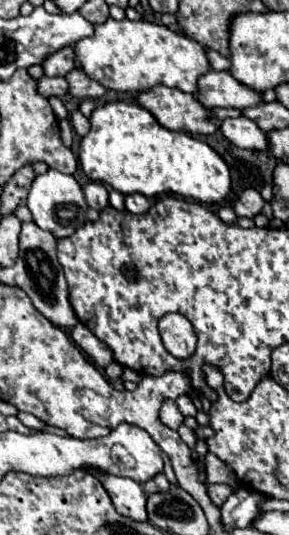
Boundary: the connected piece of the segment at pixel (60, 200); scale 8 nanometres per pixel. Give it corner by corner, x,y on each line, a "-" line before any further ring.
49,169
43,175
37,175
37,179
33,181
33,187
29,191
29,199
27,199
27,207
33,213
33,221
45,229
51,231
57,239
61,237
69,237
73,235
79,227
85,225
87,221
87,201
83,197
83,189
81,185
73,179
73,175
61,173
57,169

